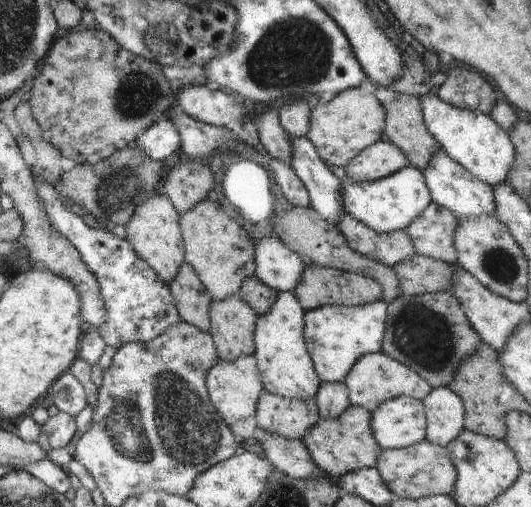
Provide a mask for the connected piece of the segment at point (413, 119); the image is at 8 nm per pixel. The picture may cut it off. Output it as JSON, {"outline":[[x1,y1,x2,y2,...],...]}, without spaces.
{"outline":[[396,93,396,99,384,106,386,121,383,133,403,153,410,166,424,172,440,146,428,133,420,98]]}

